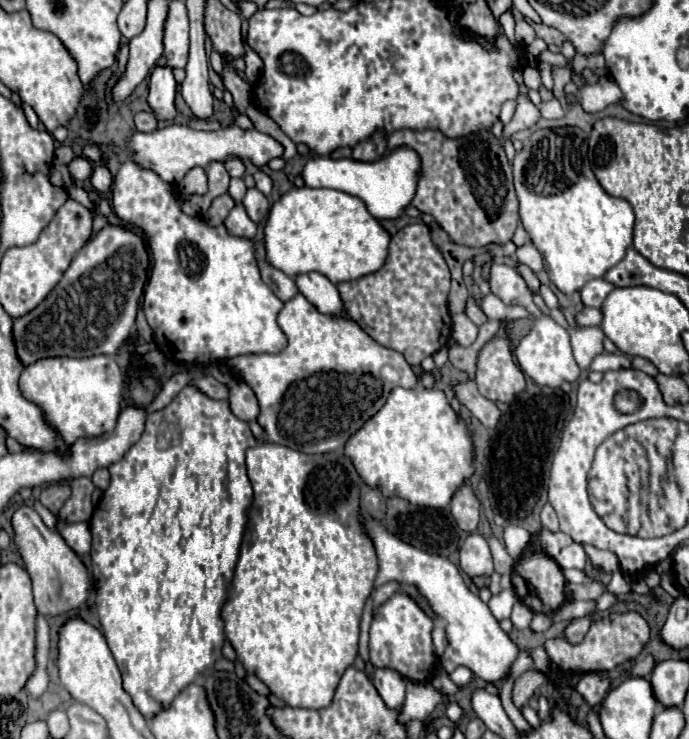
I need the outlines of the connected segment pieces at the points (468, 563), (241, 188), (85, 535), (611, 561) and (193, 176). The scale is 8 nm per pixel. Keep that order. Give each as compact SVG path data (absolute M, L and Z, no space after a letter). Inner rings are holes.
M468 534L468 538L460 546L460 568L468 576L490 576L494 572L492 554L482 534Z
M232 178L232 180L230 180L228 194L230 194L236 202L240 202L240 200L242 200L242 196L246 194L246 186L244 186L244 182L242 182L240 178Z
M86 522L62 524L62 526L60 526L60 536L66 540L66 544L68 544L78 556L90 552L90 528L88 528Z
M584 546L588 558L592 560L592 564L604 572L616 572L620 568L620 562L618 562L618 556L614 552L608 552L608 550L598 550L594 546Z
M194 168L190 170L184 180L180 182L180 188L186 196L194 196L194 194L206 194L208 192L208 184L206 184L206 170L204 168Z

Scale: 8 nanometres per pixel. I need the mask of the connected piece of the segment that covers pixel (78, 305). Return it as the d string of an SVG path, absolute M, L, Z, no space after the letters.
M106 224L72 260L54 290L26 316L16 318L12 338L24 366L40 358L116 354L128 338L138 310L138 300L148 282L150 256L144 240L126 226Z

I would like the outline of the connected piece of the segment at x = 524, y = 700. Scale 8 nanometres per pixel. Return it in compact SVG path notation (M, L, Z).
M530 668L526 670L520 678L516 678L514 682L514 690L512 690L512 698L514 698L514 704L520 708L522 704L528 704L528 700L534 696L536 688L546 680L546 676L536 670L536 668Z

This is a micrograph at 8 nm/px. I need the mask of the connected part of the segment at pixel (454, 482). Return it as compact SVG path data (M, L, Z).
M394 388L380 412L372 416L372 420L364 422L360 432L354 432L344 444L344 454L352 460L356 472L360 472L360 480L370 488L378 488L386 498L400 496L416 506L426 508L446 508L454 490L474 472L472 464L472 440L468 434L468 426L462 418L456 416L452 406L448 404L442 390L404 390Z

